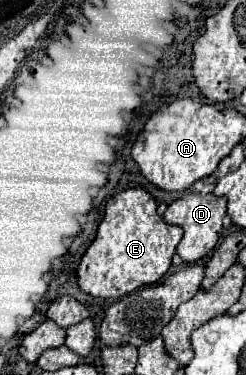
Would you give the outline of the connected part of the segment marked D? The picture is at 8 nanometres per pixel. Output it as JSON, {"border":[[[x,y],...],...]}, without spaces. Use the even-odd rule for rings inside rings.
{"border":[[[188,192],[186,196],[174,200],[166,212],[164,212],[164,220],[168,224],[178,224],[184,228],[184,236],[176,248],[176,252],[180,254],[180,258],[184,262],[196,262],[200,258],[204,258],[220,240],[220,232],[222,232],[222,218],[226,214],[226,198],[224,196],[214,196],[214,194],[196,194],[196,192]]]}

